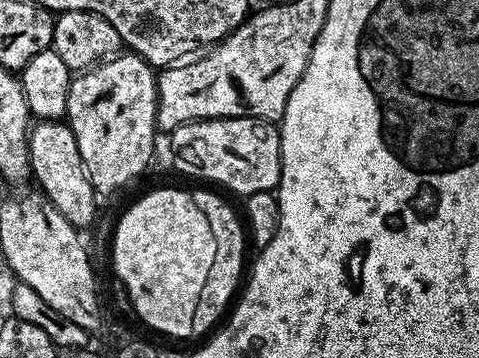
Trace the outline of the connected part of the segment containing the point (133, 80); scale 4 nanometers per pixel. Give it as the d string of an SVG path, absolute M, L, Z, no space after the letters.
M120 53L72 78L67 102L69 126L77 137L89 181L100 196L121 190L150 165L158 101L156 72L134 53Z

